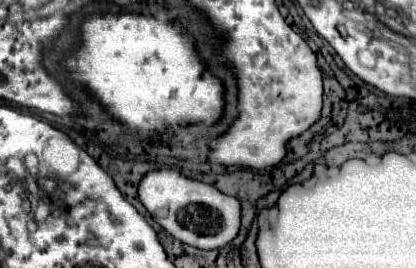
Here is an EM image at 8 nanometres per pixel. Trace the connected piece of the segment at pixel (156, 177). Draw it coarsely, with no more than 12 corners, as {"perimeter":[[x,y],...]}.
{"perimeter":[[175,170],[149,172],[139,200],[199,250],[227,246],[239,200]]}

